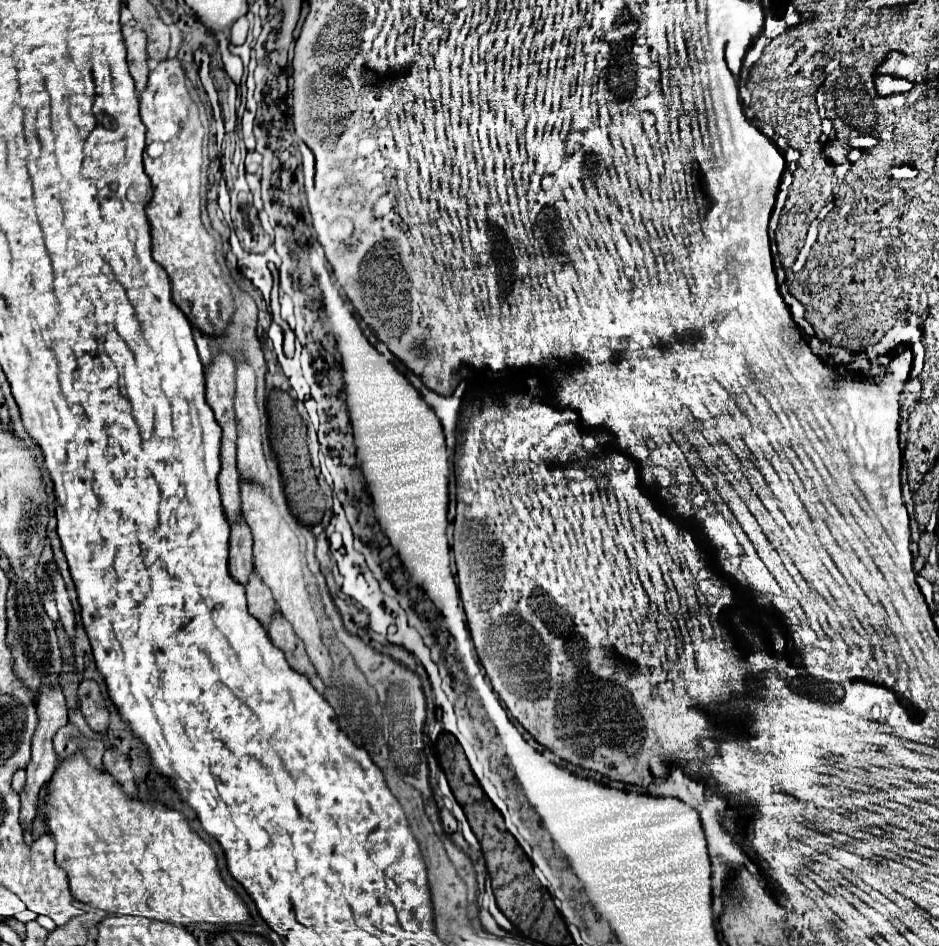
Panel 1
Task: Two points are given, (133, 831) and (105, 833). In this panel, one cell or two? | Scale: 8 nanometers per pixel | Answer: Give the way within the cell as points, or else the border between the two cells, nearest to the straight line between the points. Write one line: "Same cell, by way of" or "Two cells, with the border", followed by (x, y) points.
Same cell, by way of (122, 824)

